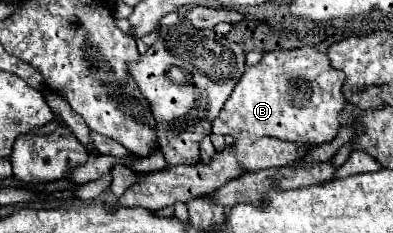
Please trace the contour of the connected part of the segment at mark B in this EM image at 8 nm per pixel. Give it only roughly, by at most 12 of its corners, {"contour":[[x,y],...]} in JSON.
{"contour":[[312,46],[248,66],[212,134],[332,142],[344,74]]}

